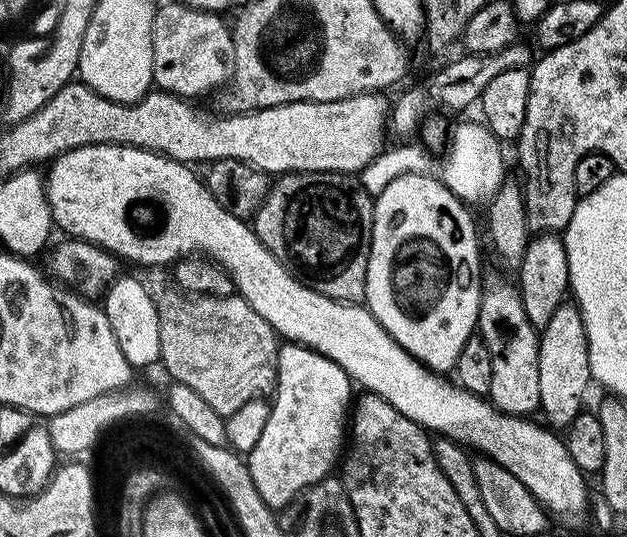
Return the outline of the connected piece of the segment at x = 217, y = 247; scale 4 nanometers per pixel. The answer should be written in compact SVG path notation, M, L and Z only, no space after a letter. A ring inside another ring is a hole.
M102 143L92 147L78 147L57 155L50 160L45 171L45 186L47 200L51 206L51 218L54 226L59 227L67 237L83 239L95 243L104 250L110 251L116 259L131 263L140 263L143 267L163 267L174 265L184 257L191 257L194 251L200 251L200 256L209 257L210 262L226 271L231 278L234 290L242 295L245 301L275 330L276 335L288 343L297 343L300 347L323 355L333 361L351 379L352 384L363 386L364 392L379 395L393 409L397 409L409 421L428 433L444 439L453 439L456 443L480 456L492 459L501 465L552 516L579 515L587 507L587 483L584 472L573 465L573 457L569 457L569 449L562 438L559 439L554 430L548 429L542 422L522 415L506 415L498 411L482 395L474 395L458 383L442 374L430 371L424 363L419 363L389 333L377 320L371 316L366 306L355 301L330 299L313 288L305 286L295 278L265 249L263 242L256 237L254 230L244 220L233 217L207 192L206 182L194 175L192 168L166 155L158 155L156 151L142 151L140 147L122 147L116 143Z

